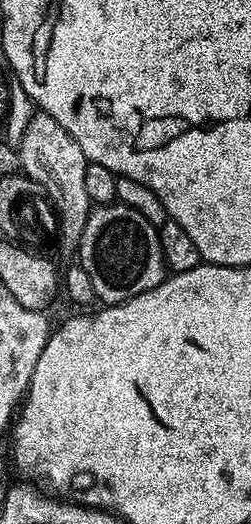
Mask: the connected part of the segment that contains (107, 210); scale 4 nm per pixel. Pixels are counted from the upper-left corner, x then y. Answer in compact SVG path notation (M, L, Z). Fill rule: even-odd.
M120 202L103 204L90 211L75 256L83 270L87 270L98 301L121 304L165 281L167 269L157 229L158 225L147 222L139 210L131 210Z

